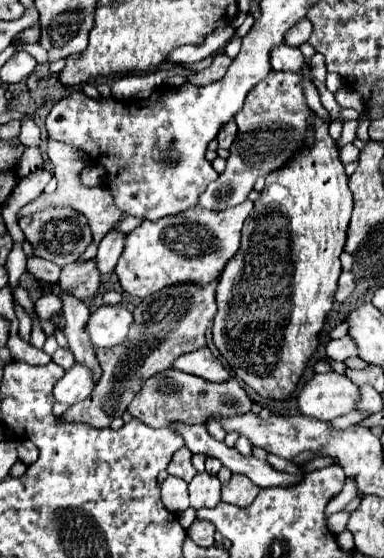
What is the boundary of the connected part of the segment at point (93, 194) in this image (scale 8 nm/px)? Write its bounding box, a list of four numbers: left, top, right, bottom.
[17,141,123,243]

